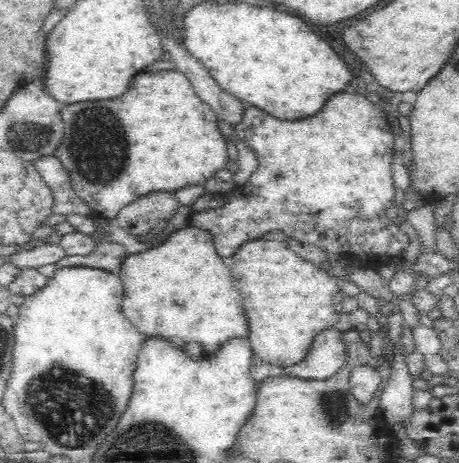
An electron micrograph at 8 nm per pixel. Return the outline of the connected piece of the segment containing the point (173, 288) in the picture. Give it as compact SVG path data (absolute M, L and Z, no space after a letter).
M188 225L176 230L157 247L127 256L118 275L123 284L121 312L139 334L148 339L164 340L184 353L188 344L198 342L202 346L203 357L208 357L218 353L230 340L249 337L242 297L234 287L232 275L218 255L211 236L206 232Z

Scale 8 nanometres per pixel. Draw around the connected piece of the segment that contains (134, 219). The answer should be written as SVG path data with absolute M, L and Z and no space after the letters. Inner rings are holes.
M152 192L125 206L115 219L128 234L145 235L162 220L170 220L180 207L175 195L169 192Z

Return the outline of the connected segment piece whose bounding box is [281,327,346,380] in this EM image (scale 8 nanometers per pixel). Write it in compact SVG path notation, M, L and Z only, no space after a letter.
M331 327L315 336L308 356L302 362L282 369L282 376L304 380L326 380L336 374L346 360L341 331Z

